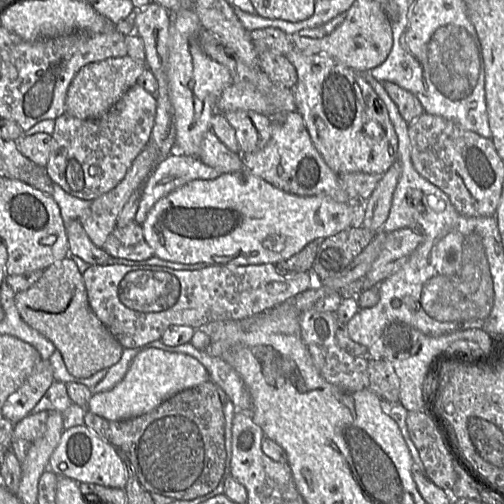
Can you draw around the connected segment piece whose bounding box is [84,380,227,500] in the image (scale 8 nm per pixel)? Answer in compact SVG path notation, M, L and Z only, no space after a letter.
M209 380L177 393L147 414L127 420L110 421L88 410L84 426L125 452L150 493L193 500L214 491L225 471L226 400L220 388Z

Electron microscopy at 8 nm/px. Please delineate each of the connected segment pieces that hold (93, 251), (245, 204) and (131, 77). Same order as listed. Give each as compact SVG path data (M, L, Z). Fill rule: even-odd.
M79 219L69 222L66 230L70 255L78 256L89 265L108 264L112 256L91 241Z
M248 171L223 173L216 179L196 179L159 199L142 223L154 255L167 261L210 265L276 264L300 252L308 243L350 227L361 227L365 203L338 202L329 196L297 196Z
M129 56L107 58L83 66L71 81L65 100L65 113L79 119L96 119L108 112L112 106L138 82L139 76L146 70L145 63L139 63Z

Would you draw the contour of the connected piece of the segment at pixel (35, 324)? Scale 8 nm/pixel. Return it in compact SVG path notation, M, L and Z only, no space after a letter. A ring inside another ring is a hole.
M69 255L44 269L32 286L15 293L14 301L21 319L54 344L72 376L89 378L121 359L125 348L90 308L83 276Z

